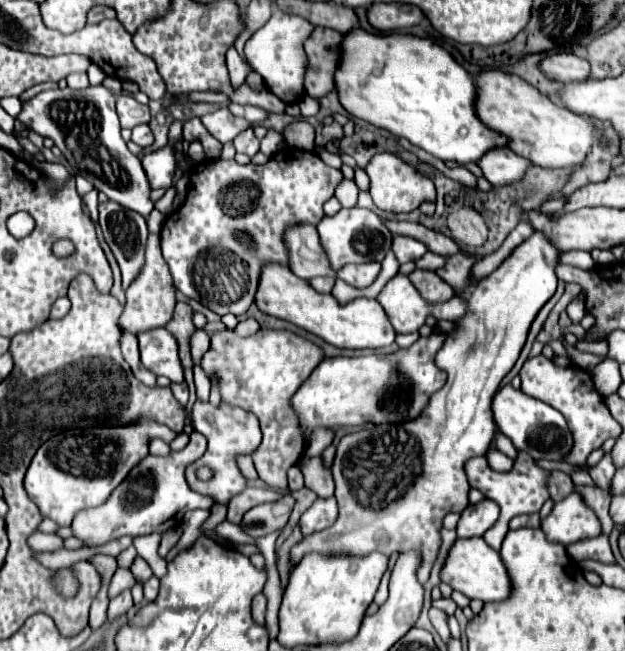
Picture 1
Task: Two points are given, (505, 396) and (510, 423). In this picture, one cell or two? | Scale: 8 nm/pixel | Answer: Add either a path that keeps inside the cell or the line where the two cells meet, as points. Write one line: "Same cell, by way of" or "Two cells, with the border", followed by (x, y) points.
Same cell, by way of (501, 404)

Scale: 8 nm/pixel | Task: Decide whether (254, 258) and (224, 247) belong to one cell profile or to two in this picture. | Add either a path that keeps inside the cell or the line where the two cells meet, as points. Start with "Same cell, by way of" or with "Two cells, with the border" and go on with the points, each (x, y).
Same cell, by way of (236, 247)

